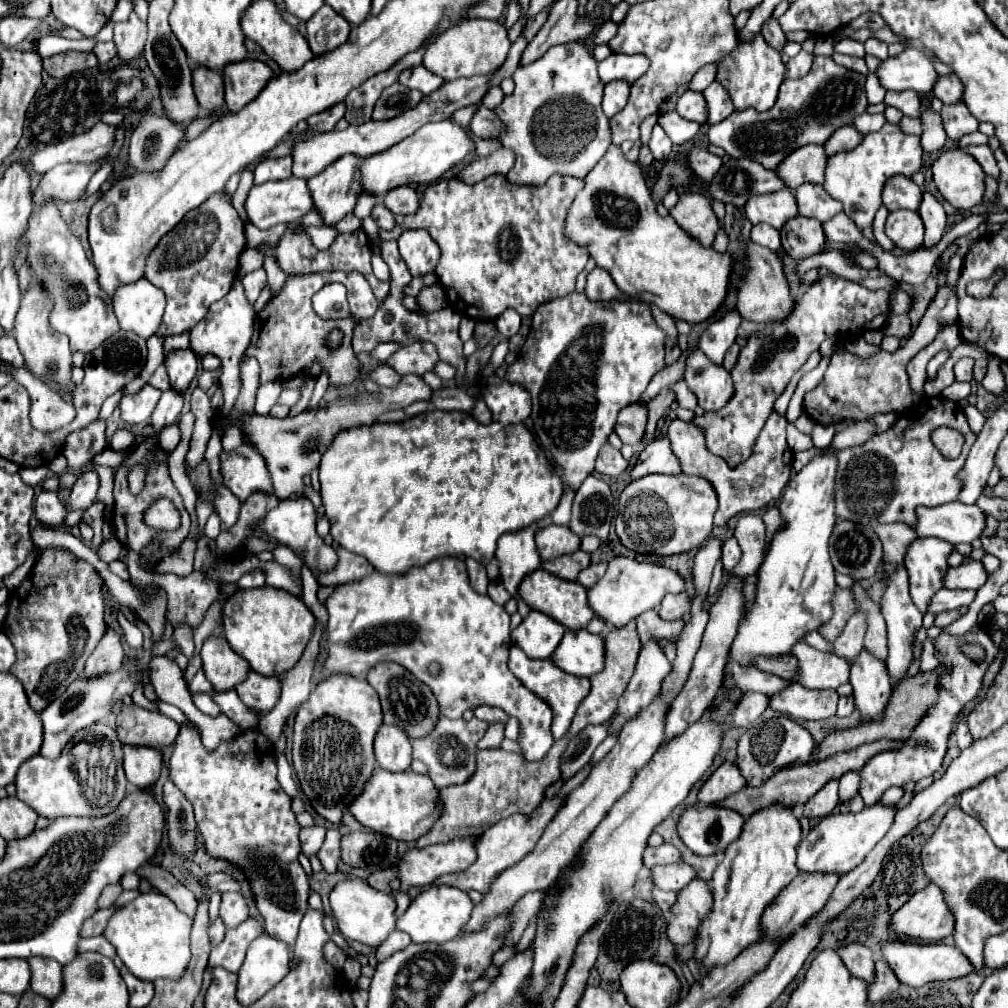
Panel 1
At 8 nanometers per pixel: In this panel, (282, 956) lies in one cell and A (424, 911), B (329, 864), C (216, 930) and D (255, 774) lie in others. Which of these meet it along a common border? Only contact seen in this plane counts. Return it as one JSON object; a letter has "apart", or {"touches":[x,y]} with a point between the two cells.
{"A":"apart","B":"apart","C":"apart","D":{"touches":[280,940]}}

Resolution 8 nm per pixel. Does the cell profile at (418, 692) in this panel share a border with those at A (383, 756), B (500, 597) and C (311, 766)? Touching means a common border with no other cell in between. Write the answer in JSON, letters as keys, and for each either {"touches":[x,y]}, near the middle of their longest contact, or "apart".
{"A":{"touches":[400,729]},"B":"apart","C":{"touches":[378,697]}}

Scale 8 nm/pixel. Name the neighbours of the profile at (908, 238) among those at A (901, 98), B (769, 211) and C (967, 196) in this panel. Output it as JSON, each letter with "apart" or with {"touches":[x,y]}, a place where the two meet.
{"A":"apart","B":"apart","C":"apart"}

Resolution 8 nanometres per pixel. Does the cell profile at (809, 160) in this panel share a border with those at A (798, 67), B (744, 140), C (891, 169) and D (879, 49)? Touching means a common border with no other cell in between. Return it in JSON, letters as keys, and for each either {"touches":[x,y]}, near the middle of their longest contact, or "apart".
{"A":"apart","B":{"touches":[795,150]},"C":{"touches":[824,170]},"D":"apart"}

